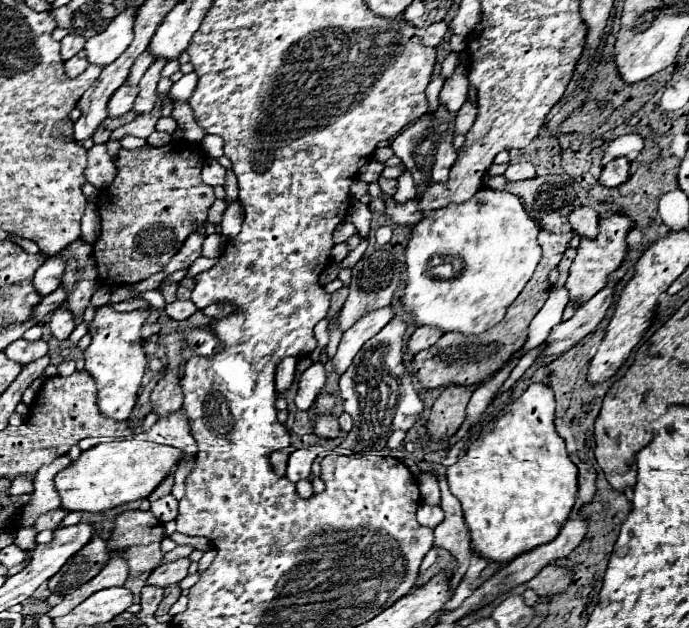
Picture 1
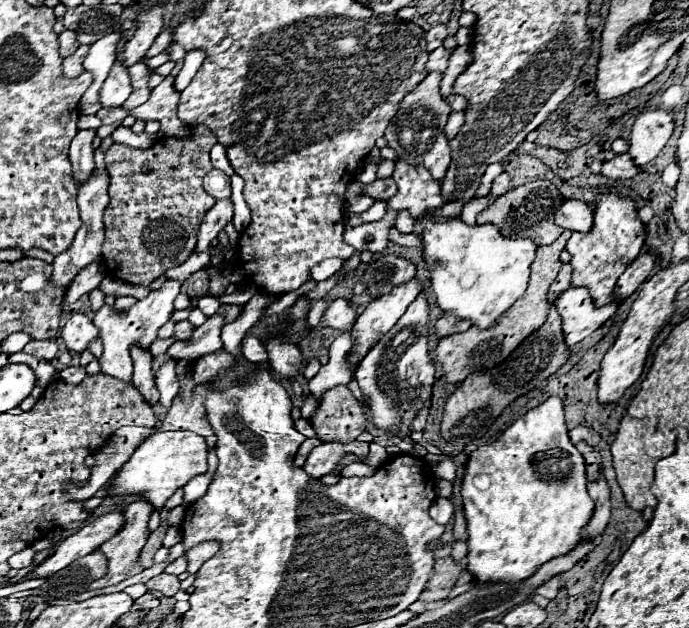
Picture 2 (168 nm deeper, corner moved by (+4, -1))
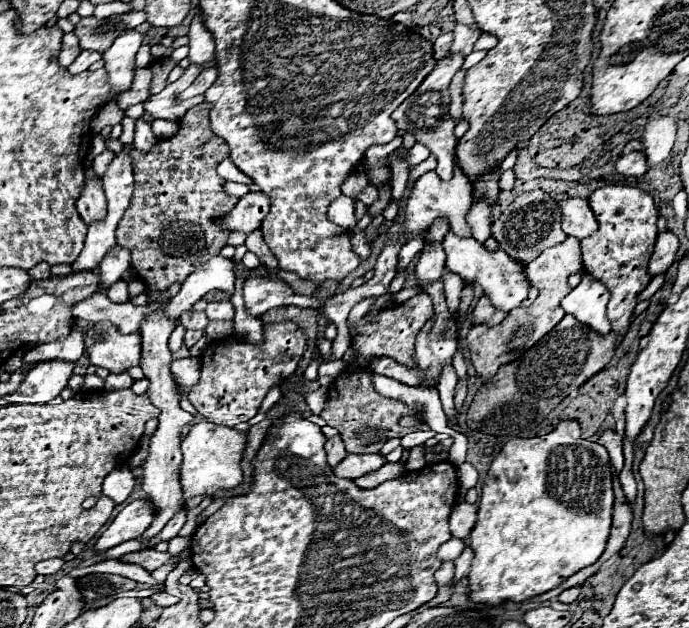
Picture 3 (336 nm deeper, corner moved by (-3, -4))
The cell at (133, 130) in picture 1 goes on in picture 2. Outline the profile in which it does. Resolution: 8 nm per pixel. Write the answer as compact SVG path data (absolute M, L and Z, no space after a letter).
M166 76L162 84L158 84L152 92L148 102L132 110L130 114L140 120L158 120L162 124L160 134L162 136L178 136L184 138L188 134L186 124L180 122L176 108L178 108L178 98L180 94L174 88L174 78Z

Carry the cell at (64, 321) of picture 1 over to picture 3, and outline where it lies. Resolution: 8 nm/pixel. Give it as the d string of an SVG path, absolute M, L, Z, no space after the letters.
M107 321L95 323L85 333L85 351L93 365L121 373L139 365L139 333L123 335Z

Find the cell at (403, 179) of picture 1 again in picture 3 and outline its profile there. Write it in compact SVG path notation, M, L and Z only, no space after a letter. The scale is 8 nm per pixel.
M415 235L413 239L409 239L409 241L403 245L401 253L399 253L399 265L397 265L397 269L405 269L405 267L409 265L409 261L411 261L423 247L425 247L425 243L423 243L423 237L421 237L421 235Z

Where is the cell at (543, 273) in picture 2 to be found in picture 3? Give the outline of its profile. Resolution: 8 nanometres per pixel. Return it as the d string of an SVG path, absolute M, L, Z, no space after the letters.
M567 237L563 243L545 249L537 259L527 263L527 277L529 277L531 285L535 285L539 289L539 297L533 301L533 305L513 309L495 327L473 325L469 335L465 337L471 365L475 367L475 373L483 381L489 381L501 365L511 363L517 357L521 357L529 347L533 347L543 335L547 335L563 319L565 311L561 309L559 303L571 291L567 285L567 279L569 279L569 275L573 275L581 269L583 269L581 249L579 249L579 239L575 239L575 237Z

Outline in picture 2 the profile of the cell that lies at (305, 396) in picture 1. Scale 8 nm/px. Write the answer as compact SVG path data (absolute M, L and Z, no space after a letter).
M342 332L330 346L330 362L322 365L320 372L308 382L310 392L316 400L320 400L320 396L326 390L330 390L338 384L348 384L354 380L354 368L350 368L346 362L346 354L350 350L352 350L350 332Z

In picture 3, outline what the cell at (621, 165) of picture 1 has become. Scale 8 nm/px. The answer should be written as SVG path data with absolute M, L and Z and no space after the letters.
M629 153L629 155L621 155L615 163L617 173L621 175L629 175L629 177L643 177L647 171L647 163L645 163L645 155L643 153Z

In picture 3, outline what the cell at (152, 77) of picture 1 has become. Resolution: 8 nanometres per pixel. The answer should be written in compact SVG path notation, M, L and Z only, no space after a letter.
M137 69L135 71L135 77L133 77L133 85L131 85L131 89L127 91L127 93L123 93L123 97L117 97L117 105L119 105L119 109L123 109L123 111L127 111L129 107L133 107L133 105L141 105L141 103L145 103L149 97L151 97L151 93L149 93L149 83L151 83L151 69Z

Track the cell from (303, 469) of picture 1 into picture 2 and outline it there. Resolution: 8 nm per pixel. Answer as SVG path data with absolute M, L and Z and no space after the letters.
M352 442L352 444L322 444L314 448L304 464L304 470L314 476L322 478L336 470L336 464L346 456L346 454L356 454L356 456L368 456L370 444L368 442Z

